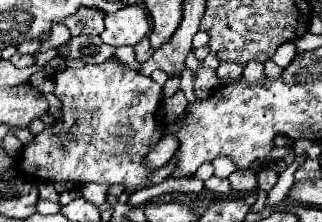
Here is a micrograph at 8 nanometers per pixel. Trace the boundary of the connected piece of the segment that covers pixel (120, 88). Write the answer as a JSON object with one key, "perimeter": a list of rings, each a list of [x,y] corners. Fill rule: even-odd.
{"perimeter":[[[116,57],[106,59],[100,65],[84,65],[84,67],[68,67],[54,75],[54,95],[62,103],[62,127],[60,121],[46,127],[42,133],[34,135],[32,143],[24,145],[20,157],[16,161],[16,169],[22,175],[34,177],[38,181],[52,183],[70,183],[74,187],[82,187],[86,183],[104,183],[104,185],[122,185],[126,195],[136,193],[146,187],[150,175],[156,169],[144,165],[144,157],[156,147],[156,143],[170,133],[170,125],[160,125],[158,111],[164,103],[162,85],[154,83],[150,77],[140,75],[138,71],[126,69]]]}

